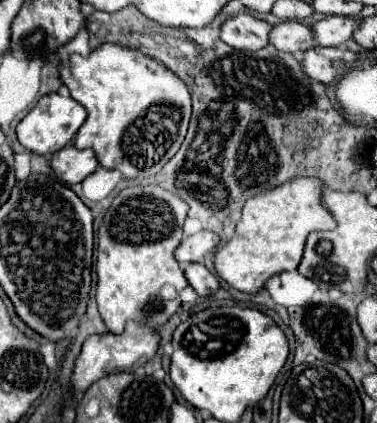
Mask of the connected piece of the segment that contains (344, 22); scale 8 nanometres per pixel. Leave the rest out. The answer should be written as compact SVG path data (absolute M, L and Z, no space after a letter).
M324 17L316 23L312 23L312 35L316 37L316 45L324 47L342 47L348 39L352 39L352 33L358 29L358 21L350 17Z

